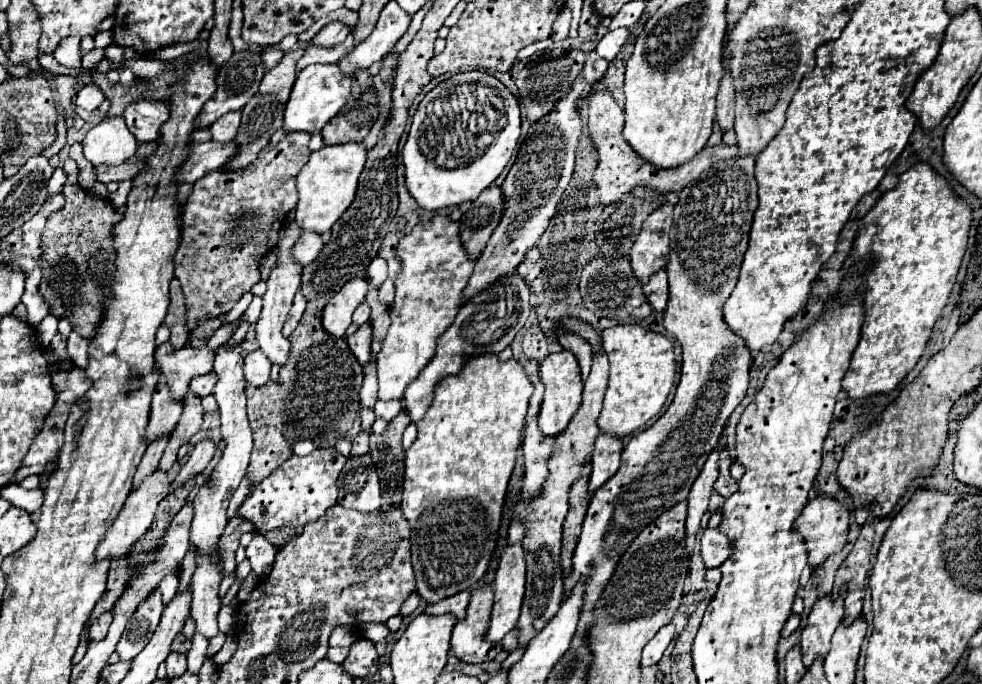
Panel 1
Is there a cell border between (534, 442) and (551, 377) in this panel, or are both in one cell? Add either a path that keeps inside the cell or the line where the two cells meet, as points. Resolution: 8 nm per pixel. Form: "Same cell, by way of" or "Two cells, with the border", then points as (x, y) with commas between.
Two cells, with the border (538, 364), (538, 373), (541, 382), (544, 384), (542, 404), (538, 413), (538, 427), (540, 433), (549, 438), (554, 437)

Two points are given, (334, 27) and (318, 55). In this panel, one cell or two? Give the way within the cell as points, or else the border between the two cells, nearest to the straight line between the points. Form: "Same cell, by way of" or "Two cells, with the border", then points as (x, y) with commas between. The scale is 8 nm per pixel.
Two cells, with the border (311, 43), (315, 44), (315, 46), (322, 46), (323, 48), (334, 48), (335, 46), (342, 44), (347, 39), (347, 36), (353, 30)

